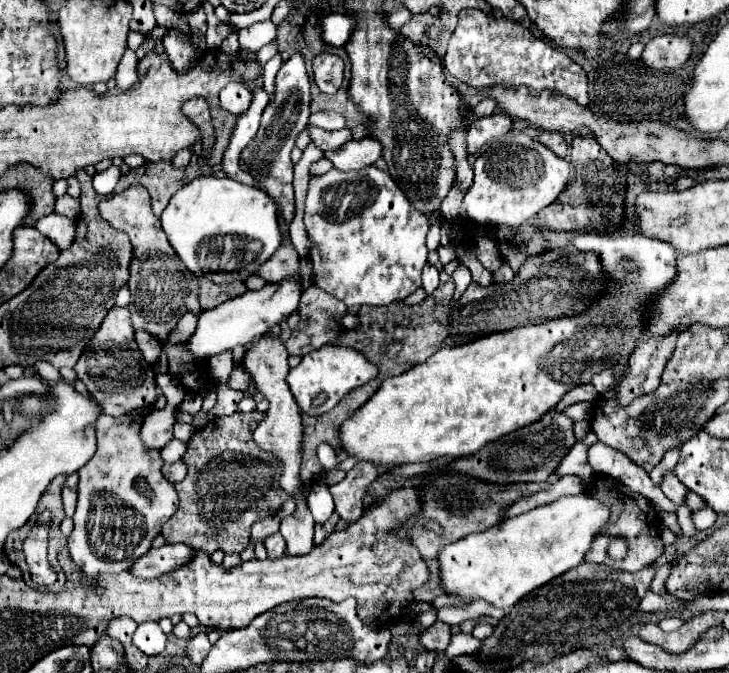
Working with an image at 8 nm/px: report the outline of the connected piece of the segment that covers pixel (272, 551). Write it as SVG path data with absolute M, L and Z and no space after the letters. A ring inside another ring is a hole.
M273 534L273 536L269 536L267 538L267 542L265 542L265 548L267 548L267 554L269 554L269 558L271 560L275 560L275 558L281 558L283 554L285 554L285 540L283 540L283 536L281 534Z

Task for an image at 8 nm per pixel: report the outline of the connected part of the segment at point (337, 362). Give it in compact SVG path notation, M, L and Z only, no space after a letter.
M323 346L307 356L303 356L301 364L291 368L287 374L287 384L295 396L299 408L309 416L321 416L329 412L347 392L377 376L377 366L367 362L365 356L353 348L343 346Z

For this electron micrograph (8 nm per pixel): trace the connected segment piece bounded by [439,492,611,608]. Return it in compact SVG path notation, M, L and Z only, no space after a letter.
M583 492L507 518L487 532L469 534L445 546L439 554L441 582L447 594L467 600L483 598L497 608L509 608L531 590L579 566L609 514L607 504Z

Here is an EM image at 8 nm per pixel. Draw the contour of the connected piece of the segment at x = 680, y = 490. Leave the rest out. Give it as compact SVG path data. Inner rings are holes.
M667 472L663 476L663 482L659 484L663 494L673 502L673 504L681 504L685 500L685 492L687 488L683 488L683 484L679 484L679 478L673 476L673 472Z

